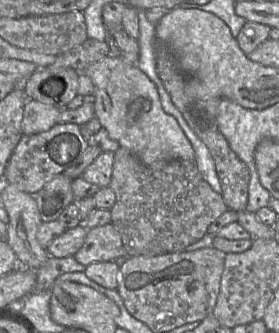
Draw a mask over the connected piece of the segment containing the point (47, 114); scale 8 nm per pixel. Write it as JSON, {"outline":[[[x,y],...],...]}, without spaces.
{"outline":[[[28,99],[24,105],[22,136],[45,132],[57,124],[59,108]]]}

